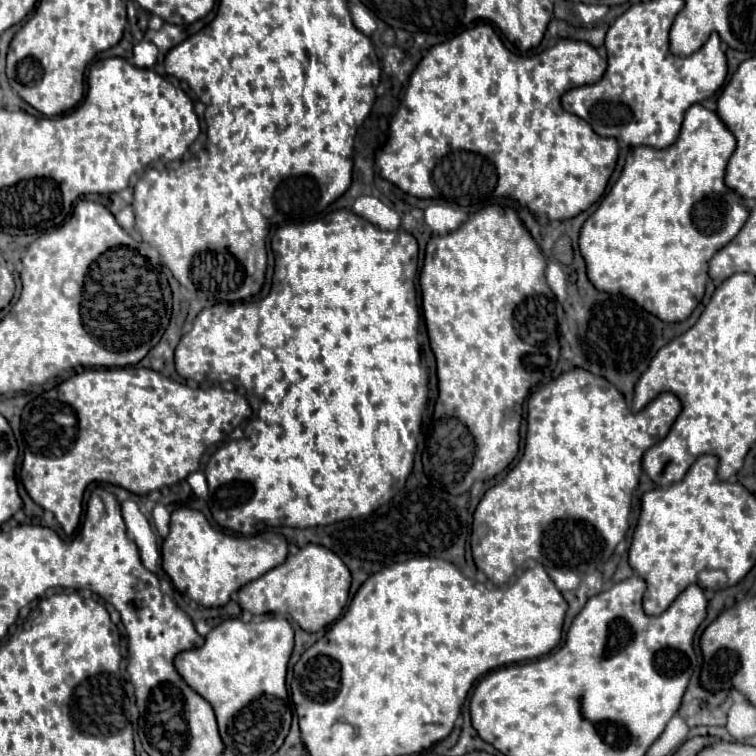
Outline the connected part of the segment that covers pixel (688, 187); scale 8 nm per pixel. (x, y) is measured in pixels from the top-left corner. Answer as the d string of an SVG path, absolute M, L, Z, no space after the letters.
M693 104L687 112L685 112L685 120L683 120L683 126L681 126L681 134L677 138L675 144L671 144L669 148L665 150L655 150L655 148L649 148L649 146L637 146L631 150L631 154L627 156L627 162L625 162L625 168L619 176L619 180L615 182L615 186L611 188L611 192L603 198L603 202L599 204L599 208L587 218L587 222L583 224L581 228L581 236L579 236L579 248L581 248L581 254L587 262L587 272L589 272L589 280L593 282L595 288L603 290L603 292L611 292L611 294L623 294L631 300L635 300L639 306L643 306L645 310L649 310L651 314L655 314L657 318L665 320L665 322L681 322L685 320L693 310L695 306L699 304L699 300L703 298L705 294L705 284L707 284L707 278L709 278L709 260L713 258L713 254L717 254L723 246L727 246L727 242L731 242L731 238L735 238L735 234L743 228L743 222L747 222L747 214L749 214L749 208L745 206L743 198L725 186L725 168L727 168L727 162L735 150L737 142L735 142L735 136L731 134L731 130L721 122L721 118L707 110L705 106L701 104Z

